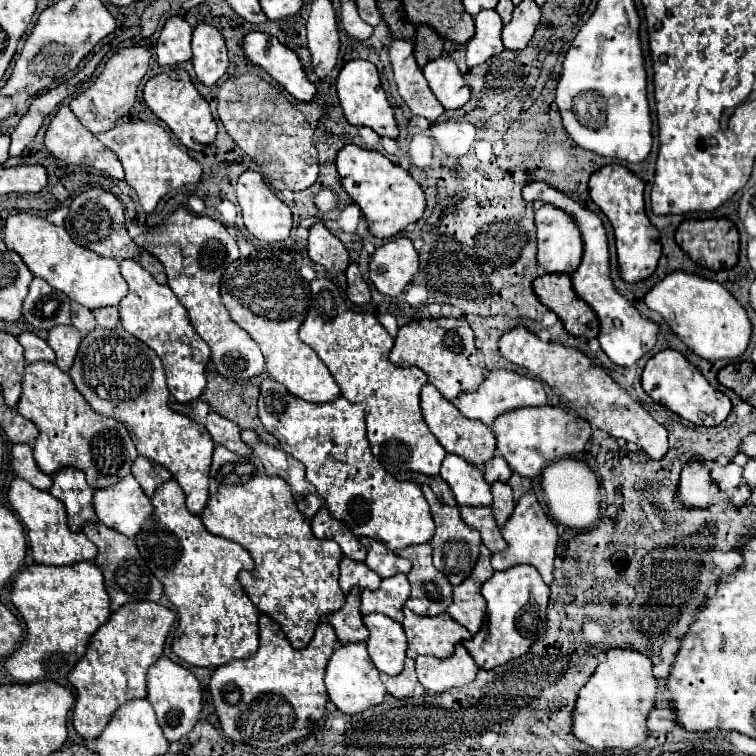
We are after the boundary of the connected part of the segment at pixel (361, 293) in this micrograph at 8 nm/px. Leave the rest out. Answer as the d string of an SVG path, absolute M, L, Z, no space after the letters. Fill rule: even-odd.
M350 263L348 271L346 271L346 277L348 277L348 299L356 305L368 303L370 301L370 289L368 289L366 281L362 279L356 263Z

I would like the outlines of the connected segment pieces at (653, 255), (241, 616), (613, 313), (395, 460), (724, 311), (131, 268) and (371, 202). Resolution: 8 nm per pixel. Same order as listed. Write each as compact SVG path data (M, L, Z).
M612 163L602 167L590 177L590 197L592 201L604 211L604 215L610 219L616 235L616 249L618 249L618 263L620 263L620 275L626 283L638 283L650 277L656 269L656 263L662 255L660 245L660 233L646 217L644 209L644 181L638 179L632 171L628 171L620 163Z
M170 479L168 483L164 483L164 487L160 487L160 491L156 491L156 495L152 497L152 505L154 505L154 513L150 515L148 521L144 521L144 527L134 537L134 541L148 569L164 585L164 595L170 599L170 603L178 611L178 635L174 637L174 643L172 643L174 655L178 655L182 661L190 665L216 669L220 665L230 663L232 659L246 659L252 653L256 653L260 613L254 607L254 603L248 599L248 595L244 593L238 581L238 573L242 569L246 571L254 569L250 553L234 541L208 533L200 517L192 515L186 509L184 491L174 479Z
M528 183L524 189L522 189L522 197L526 201L532 201L532 203L552 203L560 209L564 209L566 213L570 213L580 231L582 231L582 237L584 237L584 257L582 257L582 263L580 267L576 269L576 273L572 275L572 285L574 285L574 291L578 293L580 299L584 299L598 315L600 319L600 333L598 333L598 341L600 341L600 347L602 351L616 363L616 365L622 365L622 367L630 367L634 365L644 353L648 353L654 343L656 343L656 337L658 337L658 323L642 317L636 307L626 299L622 297L612 279L610 279L610 253L608 253L608 237L606 237L606 231L604 231L604 225L602 225L602 219L590 211L588 207L580 205L578 201L570 199L568 195L564 195L562 191L546 185L546 183Z
M314 279L310 283L310 291L314 301L300 327L300 339L326 363L342 391L342 397L364 405L368 441L374 457L378 457L392 475L400 471L436 475L446 451L422 419L418 395L426 385L424 371L392 365L388 361L388 353L394 339L372 313L356 313L348 309L338 287L330 279Z
M686 271L668 273L646 295L646 305L658 311L670 325L670 329L700 357L708 361L740 357L750 341L752 323L746 309L736 303L734 295L716 281L698 277Z
M124 259L120 263L122 277L126 279L130 291L120 301L120 323L122 327L146 343L162 359L166 371L166 383L172 397L180 403L190 403L198 399L206 387L204 367L210 359L210 347L190 325L186 307L170 291L168 285L160 285L154 277L136 261Z
M346 145L338 153L336 167L340 173L342 187L352 197L352 201L360 205L372 235L394 237L424 215L426 197L422 187L410 177L408 171L404 171L400 165L394 165L382 153L368 151L358 145Z

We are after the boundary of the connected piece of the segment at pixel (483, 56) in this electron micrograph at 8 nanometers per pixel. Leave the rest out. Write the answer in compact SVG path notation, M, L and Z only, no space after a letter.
M482 11L474 17L476 23L476 33L474 37L466 43L466 63L468 67L480 65L492 55L498 55L504 45L500 39L502 31L502 19L496 11Z

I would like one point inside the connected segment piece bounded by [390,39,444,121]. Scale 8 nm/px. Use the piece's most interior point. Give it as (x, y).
(413, 88)

